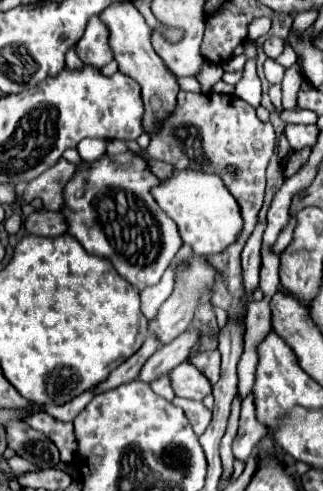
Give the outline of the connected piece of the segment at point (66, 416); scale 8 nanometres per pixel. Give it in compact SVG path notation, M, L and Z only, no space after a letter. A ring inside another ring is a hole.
M92 390L84 392L82 396L76 396L76 400L68 402L68 404L50 406L50 408L46 408L46 412L48 412L52 418L60 420L60 422L72 422L72 420L78 416L78 412L80 412L90 400L92 400Z

